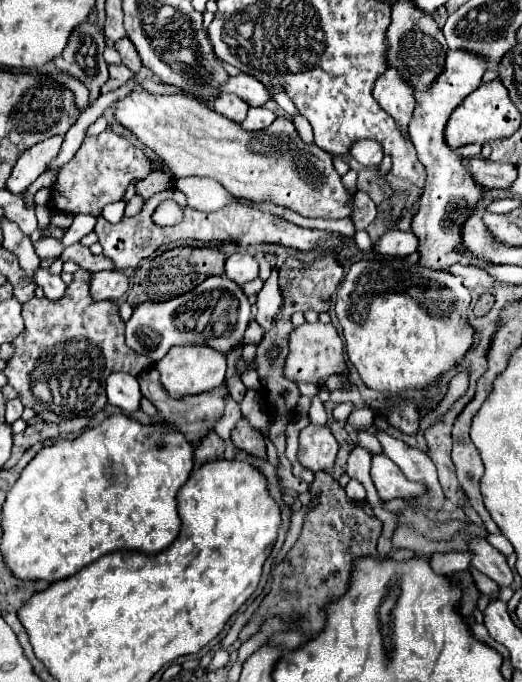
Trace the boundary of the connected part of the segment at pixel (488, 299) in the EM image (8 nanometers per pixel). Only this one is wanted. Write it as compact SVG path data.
M486 291L486 293L482 293L482 295L480 295L480 299L476 301L476 305L474 305L474 309L472 309L472 311L474 311L474 315L476 315L476 317L484 317L492 307L494 307L494 295Z

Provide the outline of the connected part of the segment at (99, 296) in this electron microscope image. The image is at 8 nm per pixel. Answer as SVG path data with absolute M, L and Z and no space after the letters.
M98 271L90 279L90 295L94 301L116 301L128 291L128 277L118 271Z

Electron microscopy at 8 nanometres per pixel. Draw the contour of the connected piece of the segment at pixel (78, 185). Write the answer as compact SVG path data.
M102 131L96 137L86 137L76 155L58 171L58 177L52 185L48 209L64 215L100 215L104 205L120 201L128 185L132 181L144 179L150 171L150 159L144 155L144 151L112 131Z

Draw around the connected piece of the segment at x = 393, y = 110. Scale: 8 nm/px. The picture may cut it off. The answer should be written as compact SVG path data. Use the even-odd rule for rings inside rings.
M388 67L386 73L376 81L374 99L380 101L380 107L390 113L406 133L414 111L414 93L408 89L408 85L404 85L404 81L400 81L400 73L396 73L396 69Z

